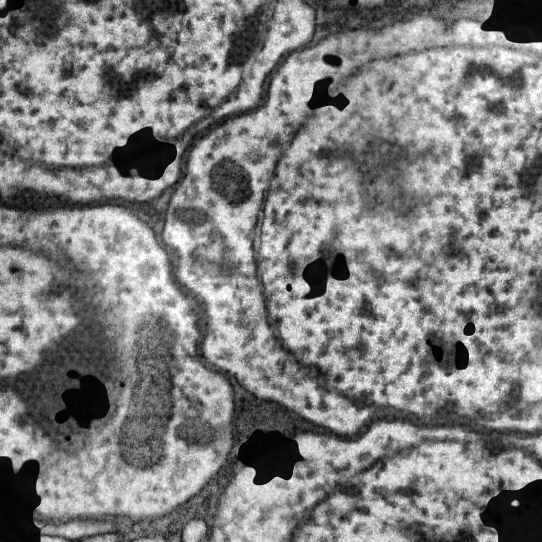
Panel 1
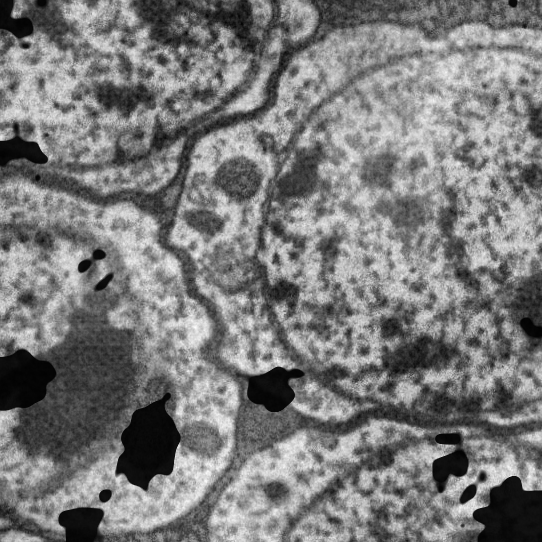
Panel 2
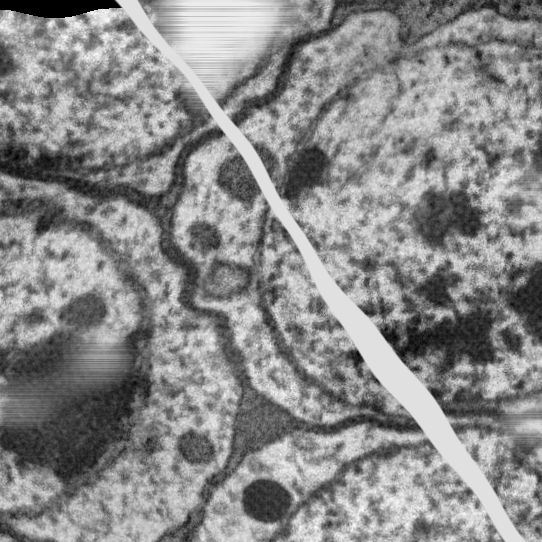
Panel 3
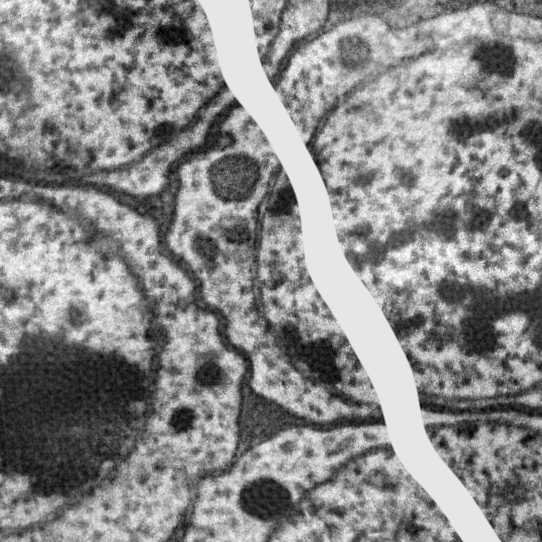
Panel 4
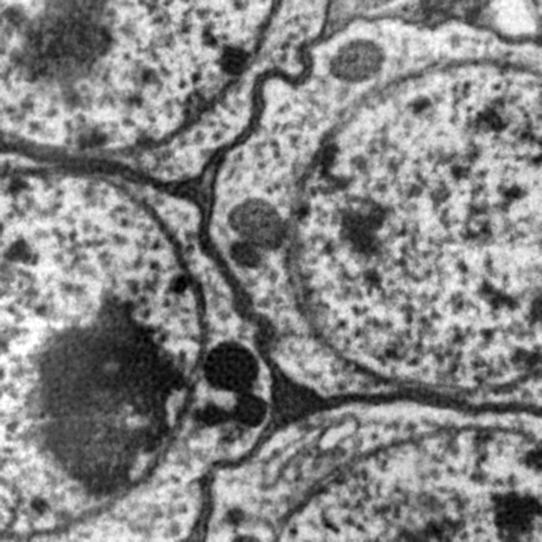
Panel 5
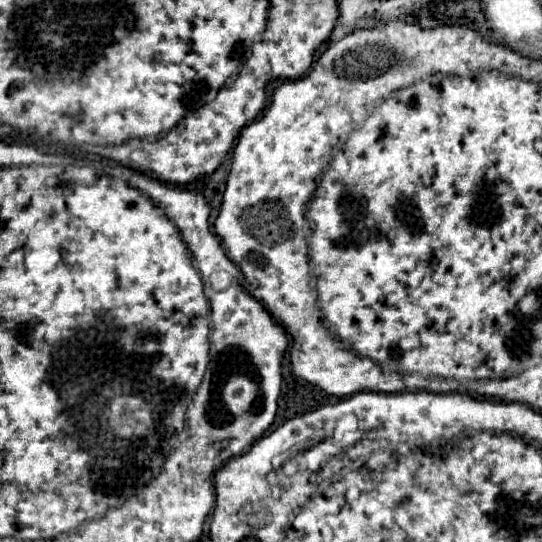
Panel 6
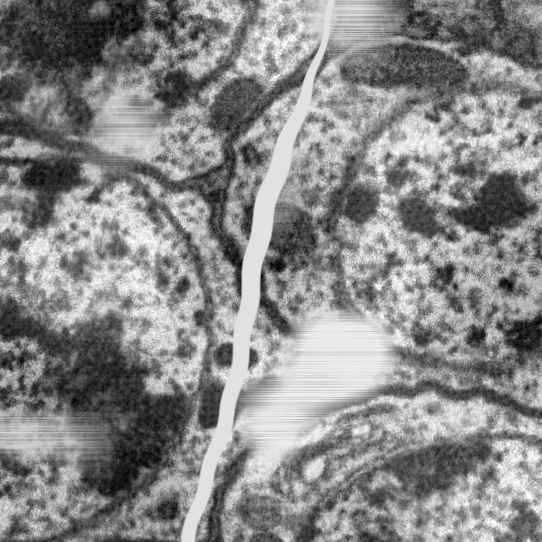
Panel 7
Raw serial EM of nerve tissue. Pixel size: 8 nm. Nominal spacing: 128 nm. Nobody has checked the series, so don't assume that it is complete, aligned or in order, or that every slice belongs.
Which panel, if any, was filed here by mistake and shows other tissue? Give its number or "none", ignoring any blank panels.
none

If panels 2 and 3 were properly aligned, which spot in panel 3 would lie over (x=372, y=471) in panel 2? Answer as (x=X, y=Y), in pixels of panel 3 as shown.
(x=360, y=480)

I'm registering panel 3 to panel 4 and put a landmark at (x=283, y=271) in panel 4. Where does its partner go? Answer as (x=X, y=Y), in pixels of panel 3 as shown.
(x=294, y=266)

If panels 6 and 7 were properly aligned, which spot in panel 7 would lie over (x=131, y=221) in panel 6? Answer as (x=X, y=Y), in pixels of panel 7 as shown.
(x=125, y=220)

